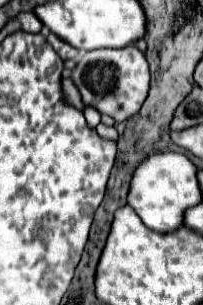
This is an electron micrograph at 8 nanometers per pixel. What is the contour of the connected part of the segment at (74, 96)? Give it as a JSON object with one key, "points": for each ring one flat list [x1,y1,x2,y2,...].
{"points":[[64,79,64,81,62,81,62,87,64,87,64,95,66,95,66,99,68,99,74,107,84,109,84,103,82,103,80,91,74,87,74,81,72,81,72,79]]}

